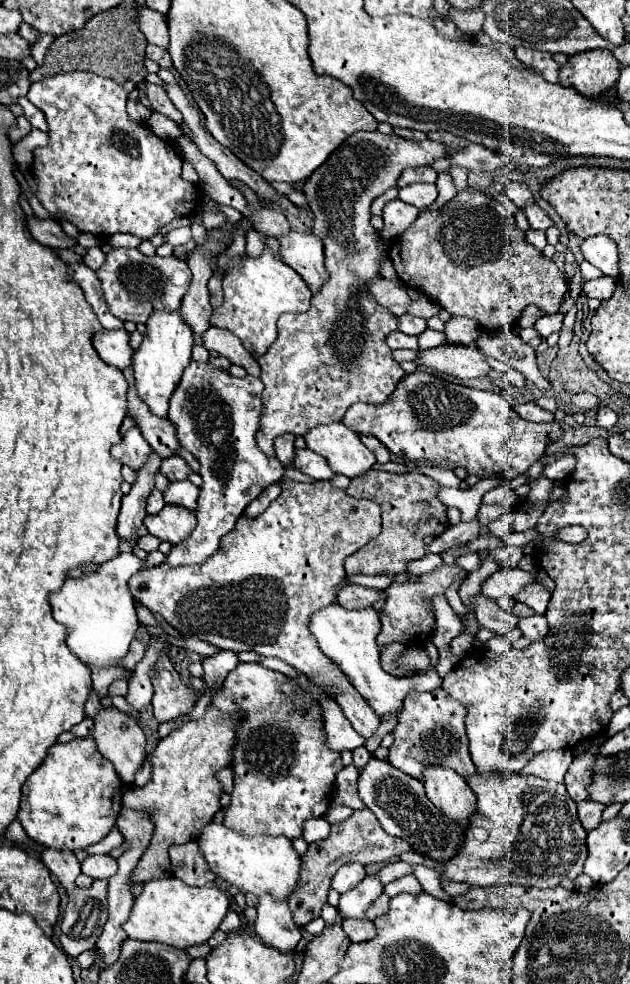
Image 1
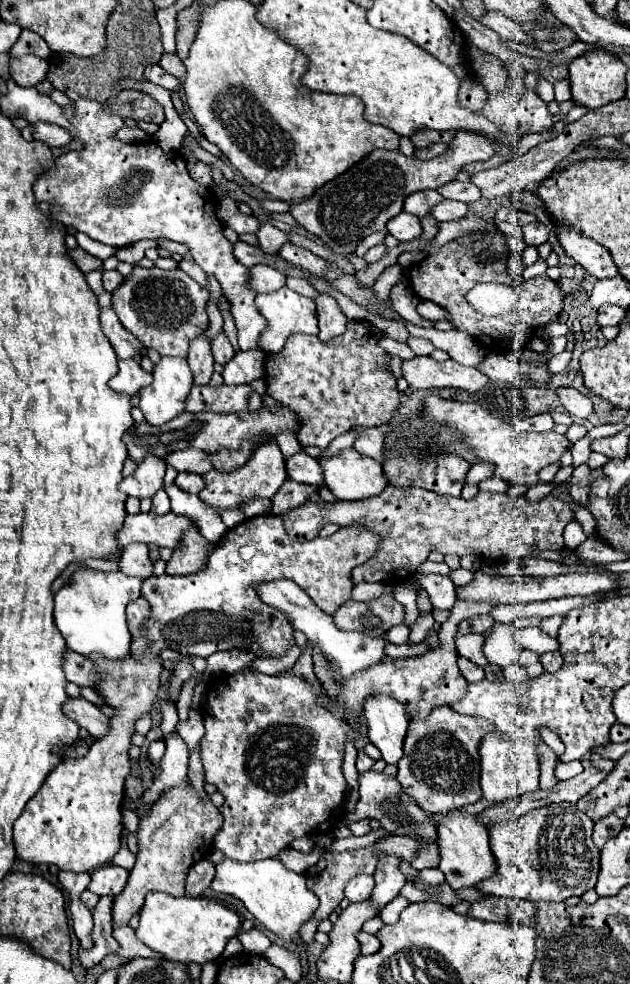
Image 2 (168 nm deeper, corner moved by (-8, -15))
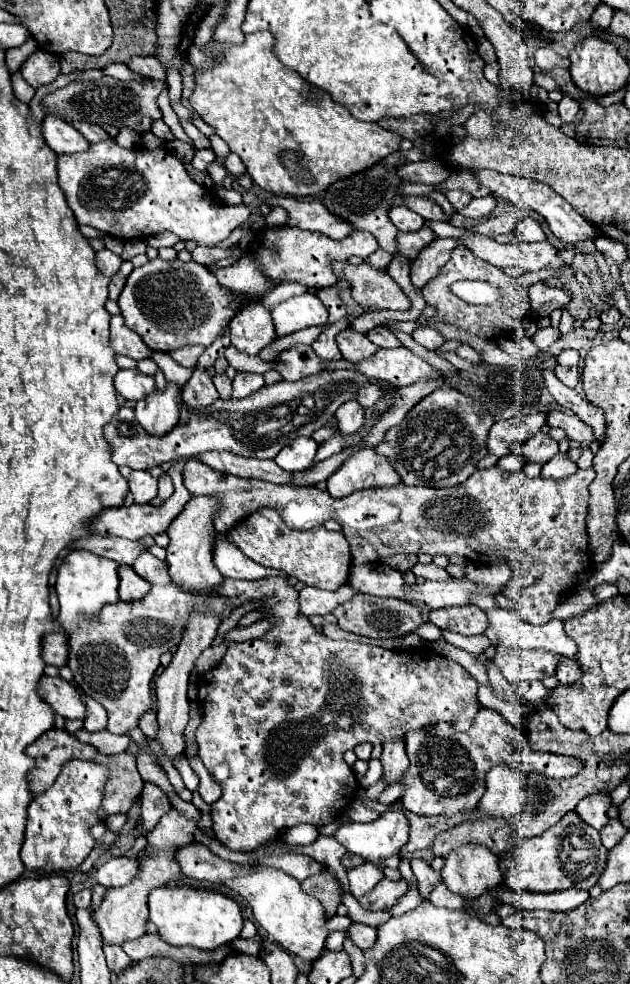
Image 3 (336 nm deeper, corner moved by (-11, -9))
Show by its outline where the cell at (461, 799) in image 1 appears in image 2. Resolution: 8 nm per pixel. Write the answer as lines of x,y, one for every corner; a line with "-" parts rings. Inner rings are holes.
451,811
451,817
443,815
439,827
437,827
437,835
439,835
439,869
445,873
447,883
453,889
461,889
461,887
473,887
479,883
479,879
487,879
489,875
495,873
495,859
491,855
489,849
489,833
487,827
481,825
479,815
471,815
465,811

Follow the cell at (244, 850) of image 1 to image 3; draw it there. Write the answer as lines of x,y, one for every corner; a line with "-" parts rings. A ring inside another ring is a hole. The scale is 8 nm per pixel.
256,865
254,873
250,873
248,877
238,877
236,881
230,879
226,883
226,887
232,887
232,891
240,893
248,901
256,921
286,951
294,953
296,957
300,957
304,961
314,961
322,955
324,943
328,937
326,911
320,905
320,901
316,901
314,897
308,897
308,893
304,893
300,889
300,883
292,875
276,871
274,867

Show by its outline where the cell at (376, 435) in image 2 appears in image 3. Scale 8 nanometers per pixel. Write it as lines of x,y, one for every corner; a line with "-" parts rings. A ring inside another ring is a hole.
350,399
340,405
340,409
336,411
336,419
340,433
356,433
364,425
364,407
360,407
356,399

